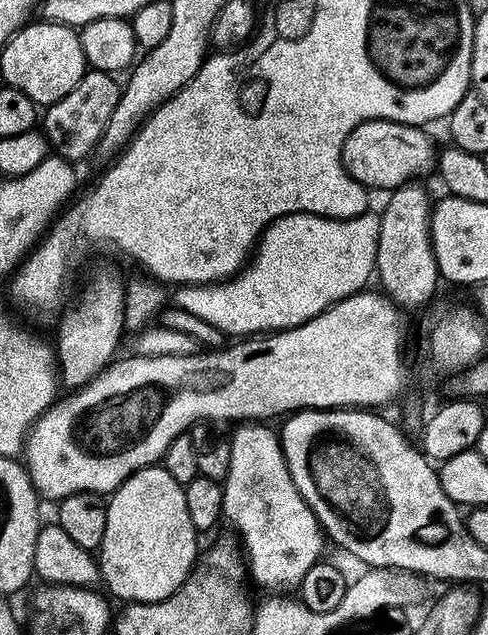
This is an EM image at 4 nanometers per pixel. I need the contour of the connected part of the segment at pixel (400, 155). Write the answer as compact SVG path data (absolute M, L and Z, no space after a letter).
M369 120L356 126L342 147L342 164L346 167L346 173L367 190L393 190L402 184L417 181L422 178L418 176L424 175L429 168L431 171L436 164L436 147L426 132L429 131L391 120Z

